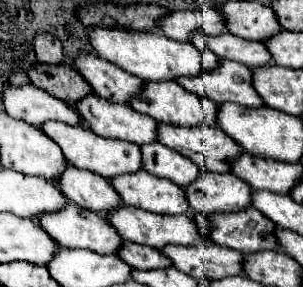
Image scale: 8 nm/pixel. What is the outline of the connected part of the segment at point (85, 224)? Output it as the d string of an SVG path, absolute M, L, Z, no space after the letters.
M74 203L66 205L64 211L58 211L54 215L42 215L40 219L40 225L46 233L50 233L50 237L54 237L54 241L62 247L68 247L68 249L74 249L74 247L82 247L82 249L90 249L94 253L118 253L120 247L124 245L124 239L120 237L120 233L116 231L116 227L112 227L112 223L100 215L100 213L94 213L94 211L88 211L88 209L82 209Z

